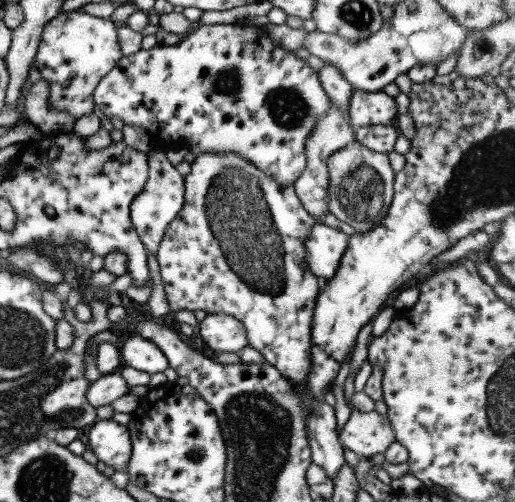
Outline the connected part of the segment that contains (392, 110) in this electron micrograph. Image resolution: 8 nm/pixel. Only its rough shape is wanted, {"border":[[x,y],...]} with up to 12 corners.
{"border":[[353,89],[347,117],[358,127],[392,125],[394,98]]}

